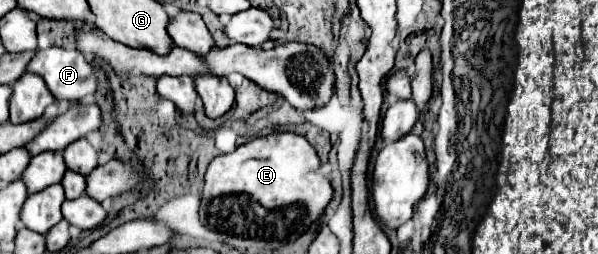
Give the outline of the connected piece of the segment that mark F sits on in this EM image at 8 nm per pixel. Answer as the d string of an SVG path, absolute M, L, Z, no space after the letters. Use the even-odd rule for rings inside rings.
M37 49L27 71L41 75L57 99L67 99L71 103L85 95L93 95L97 89L95 69L81 53L77 53L77 49Z

